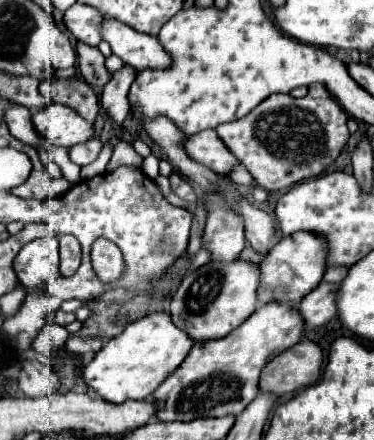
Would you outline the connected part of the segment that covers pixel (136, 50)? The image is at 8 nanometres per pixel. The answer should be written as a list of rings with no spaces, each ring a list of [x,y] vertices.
[[[103,20],[103,40],[111,44],[113,54],[117,54],[135,70],[165,68],[171,64],[171,58],[161,48],[155,36],[141,34],[119,20]]]

